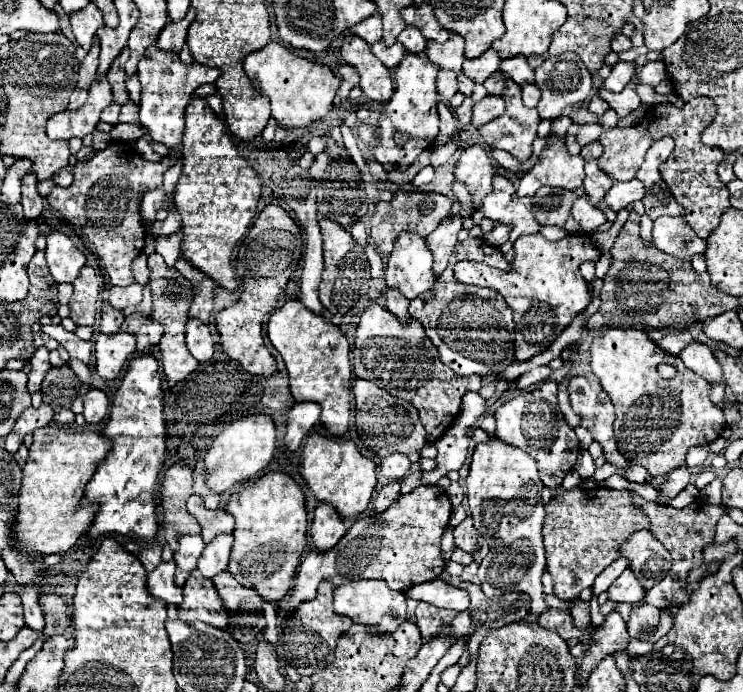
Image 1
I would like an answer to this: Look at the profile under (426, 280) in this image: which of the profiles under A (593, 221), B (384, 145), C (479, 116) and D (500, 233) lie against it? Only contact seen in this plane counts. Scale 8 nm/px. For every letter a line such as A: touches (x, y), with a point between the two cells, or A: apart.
A: apart
B: apart
C: apart
D: apart

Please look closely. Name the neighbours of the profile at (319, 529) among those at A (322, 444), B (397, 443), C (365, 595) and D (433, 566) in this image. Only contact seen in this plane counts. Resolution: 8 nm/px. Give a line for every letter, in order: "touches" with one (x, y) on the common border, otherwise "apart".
A: touches (334, 510)
B: apart
C: apart
D: touches (333, 546)

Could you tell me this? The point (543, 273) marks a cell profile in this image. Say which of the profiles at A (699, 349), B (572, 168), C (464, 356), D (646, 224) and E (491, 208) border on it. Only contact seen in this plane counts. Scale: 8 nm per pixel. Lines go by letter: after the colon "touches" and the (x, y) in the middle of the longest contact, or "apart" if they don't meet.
A: apart
B: apart
C: touches (490, 288)
D: apart
E: touches (525, 235)

